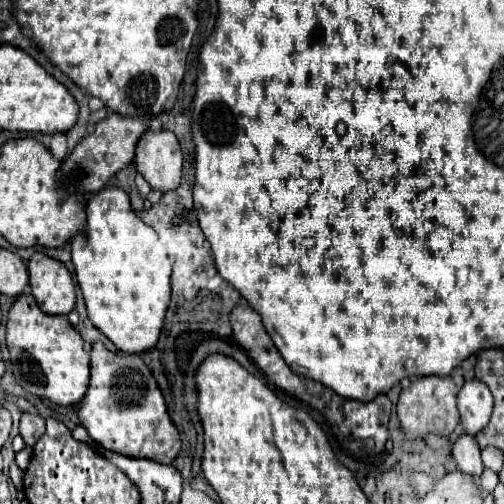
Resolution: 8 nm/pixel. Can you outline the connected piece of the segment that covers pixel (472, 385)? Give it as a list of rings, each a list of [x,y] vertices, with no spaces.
[[[478,379],[466,381],[458,393],[458,409],[464,431],[472,437],[480,433],[488,425],[492,413],[492,395],[488,387]]]

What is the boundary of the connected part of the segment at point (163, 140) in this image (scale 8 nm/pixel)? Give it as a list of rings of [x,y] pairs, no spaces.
[[[146,131],[136,147],[136,169],[152,189],[174,191],[182,177],[182,149],[172,131]]]

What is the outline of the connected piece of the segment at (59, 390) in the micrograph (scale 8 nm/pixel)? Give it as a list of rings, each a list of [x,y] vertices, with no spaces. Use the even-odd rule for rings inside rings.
[[[24,293],[8,313],[6,343],[12,359],[12,371],[24,391],[46,397],[56,405],[72,407],[84,399],[90,383],[90,355],[84,349],[80,333],[66,317],[42,313],[36,299]]]

